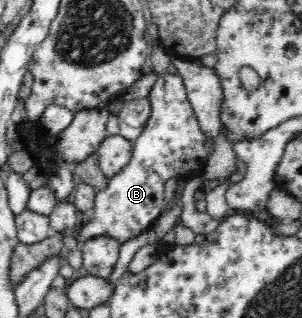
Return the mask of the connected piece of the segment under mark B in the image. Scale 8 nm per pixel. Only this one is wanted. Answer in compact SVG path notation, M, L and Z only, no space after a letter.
M159 74L148 100L150 115L141 135L131 141L129 164L109 178L103 189L96 191L93 217L74 232L78 249L88 239L97 236L109 236L124 242L147 231L163 213L165 183L169 179L187 181L187 178L201 177L203 166L214 153L215 139L203 133L179 75Z

